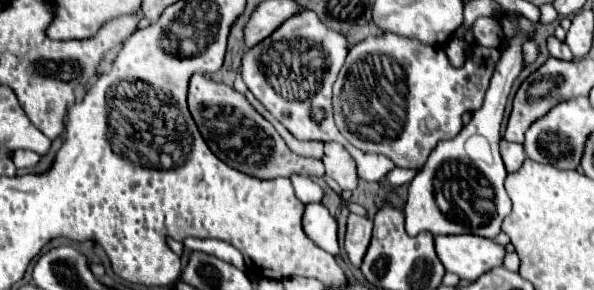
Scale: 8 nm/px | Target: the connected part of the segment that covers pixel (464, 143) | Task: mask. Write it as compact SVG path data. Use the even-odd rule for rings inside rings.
M521 33L503 41L503 61L499 61L499 69L495 69L491 77L481 109L473 113L471 121L457 137L439 141L437 149L431 151L427 165L411 181L405 205L405 223L411 237L421 231L431 231L435 235L473 233L495 239L501 233L501 223L511 213L511 199L503 187L507 171L499 155L499 127L511 85L523 69L523 63L519 61L519 45L523 45L523 41L527 41L527 37Z

